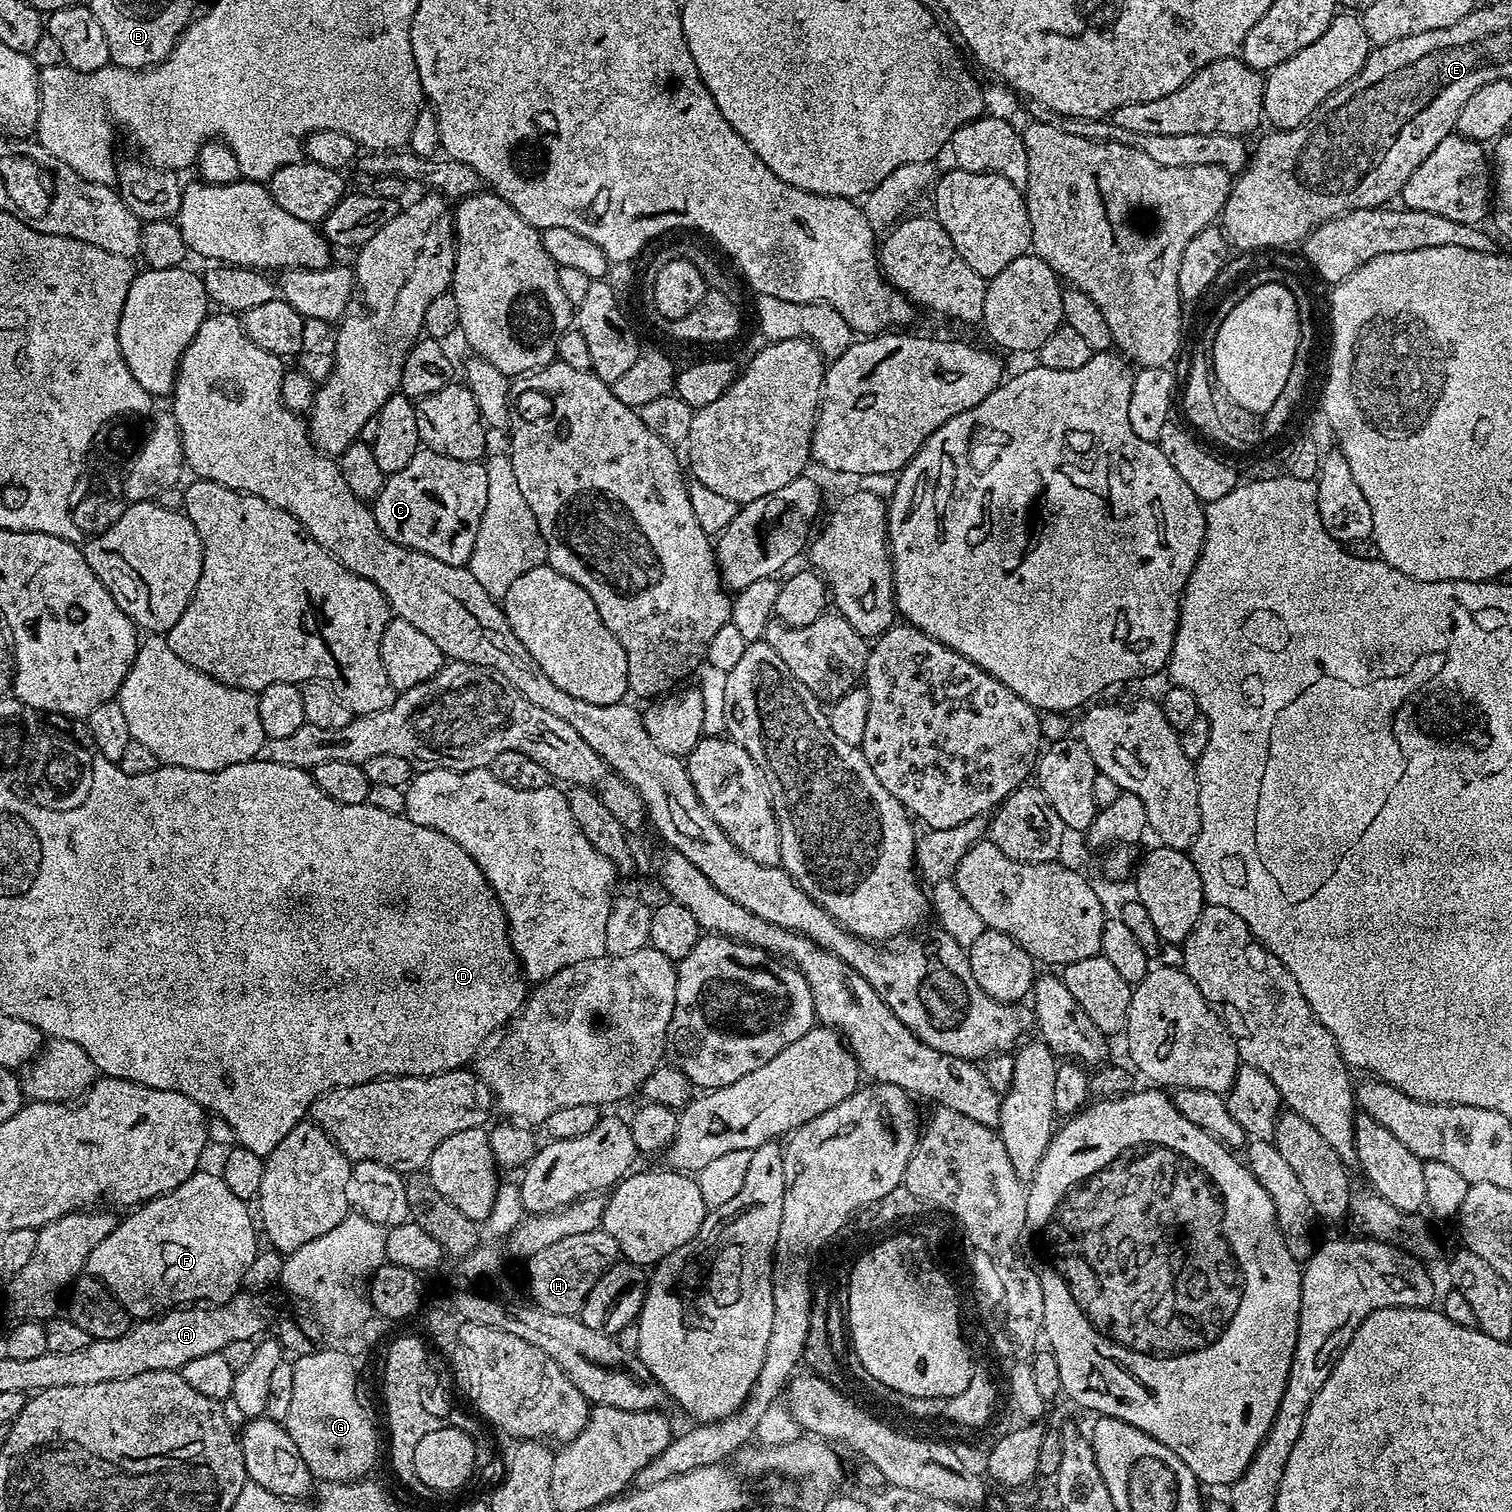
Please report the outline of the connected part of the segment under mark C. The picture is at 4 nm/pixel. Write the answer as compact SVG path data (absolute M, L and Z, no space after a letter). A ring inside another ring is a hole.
M421 447L420 451L402 466L402 470L391 473L385 479L382 490L376 496L371 510L382 534L394 543L400 543L410 550L430 554L430 558L438 558L438 562L446 562L446 566L465 567L474 550L474 542L478 536L478 526L486 508L486 470L484 464L475 460L459 460L446 458L446 454L438 454L434 450Z

